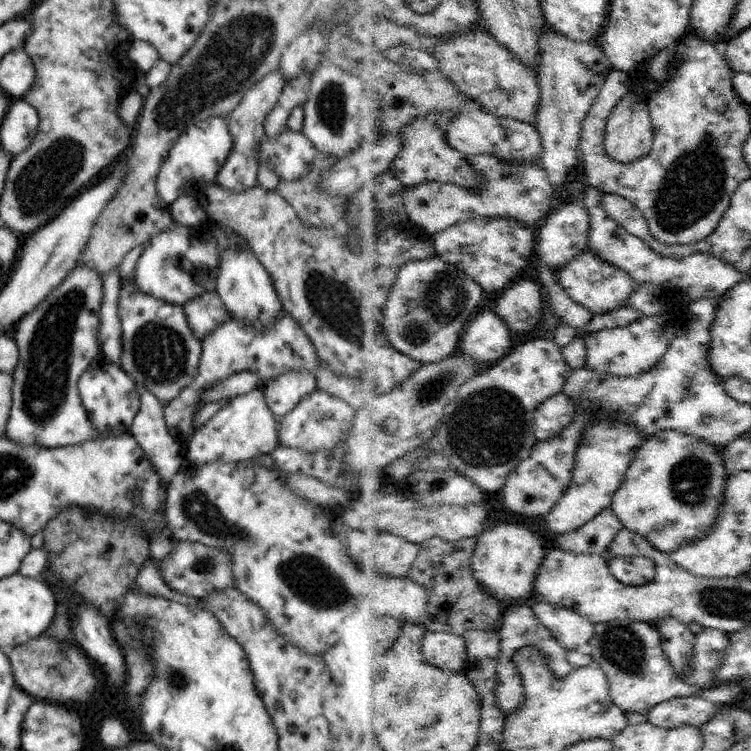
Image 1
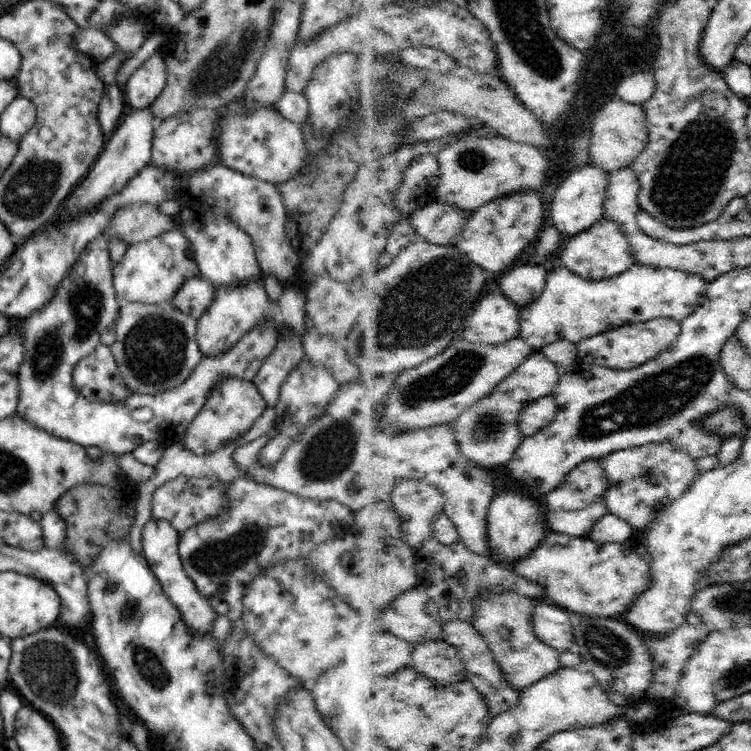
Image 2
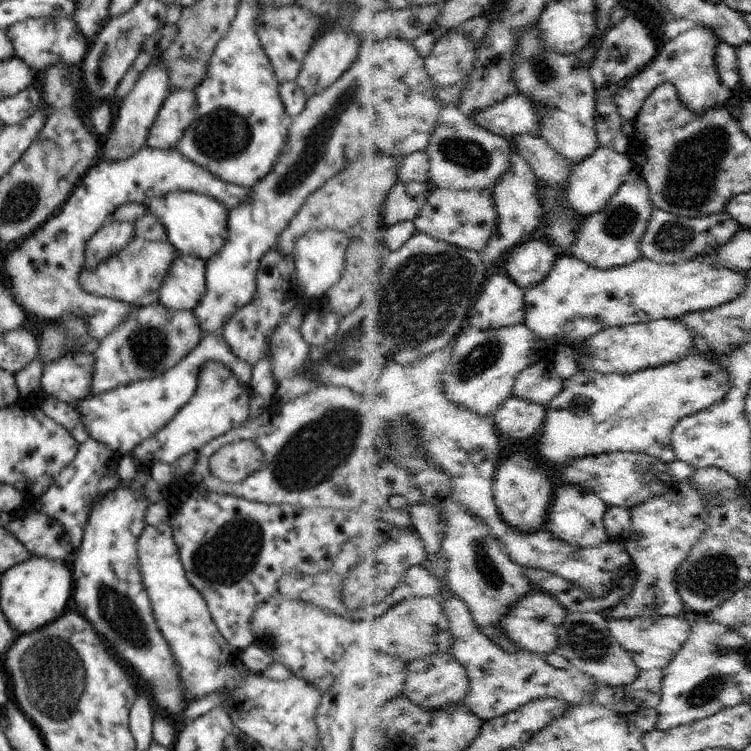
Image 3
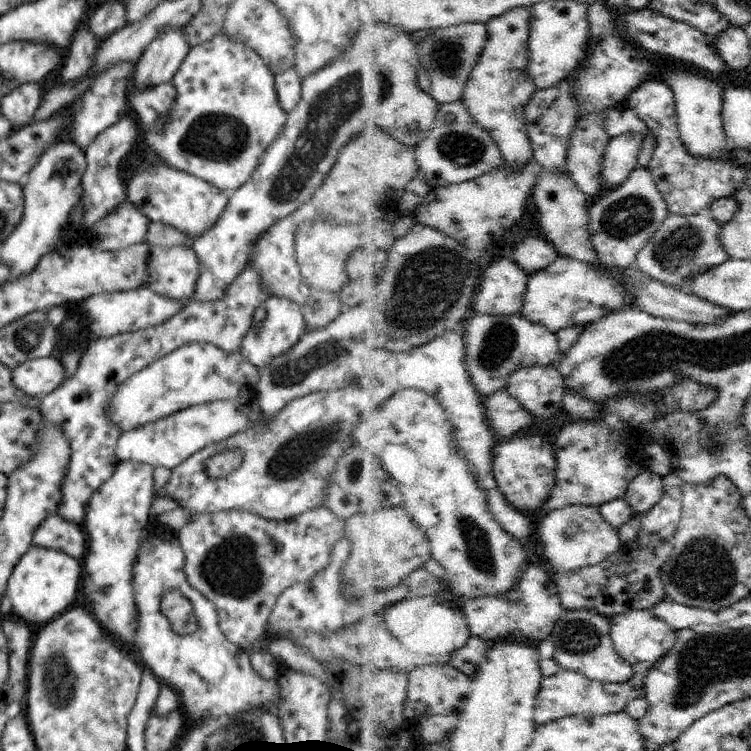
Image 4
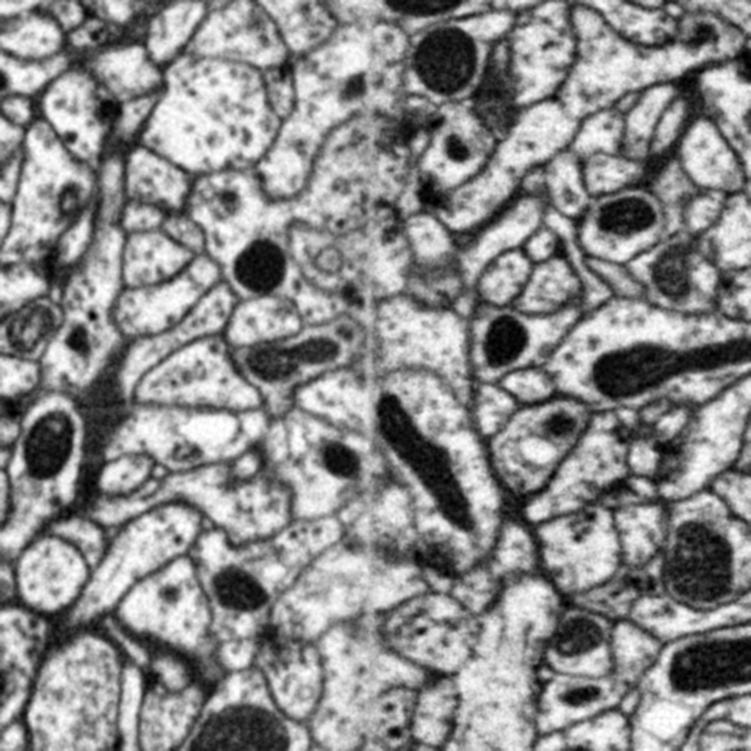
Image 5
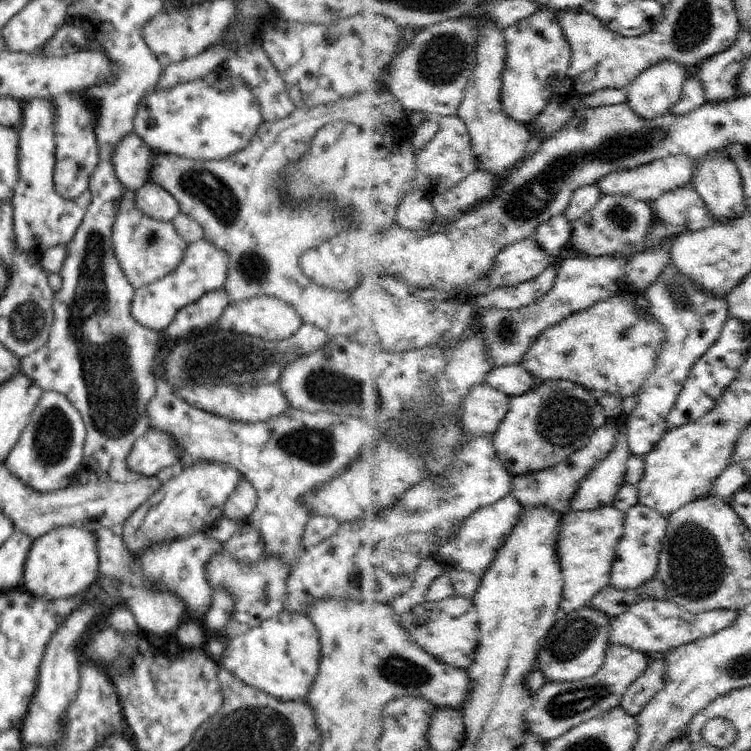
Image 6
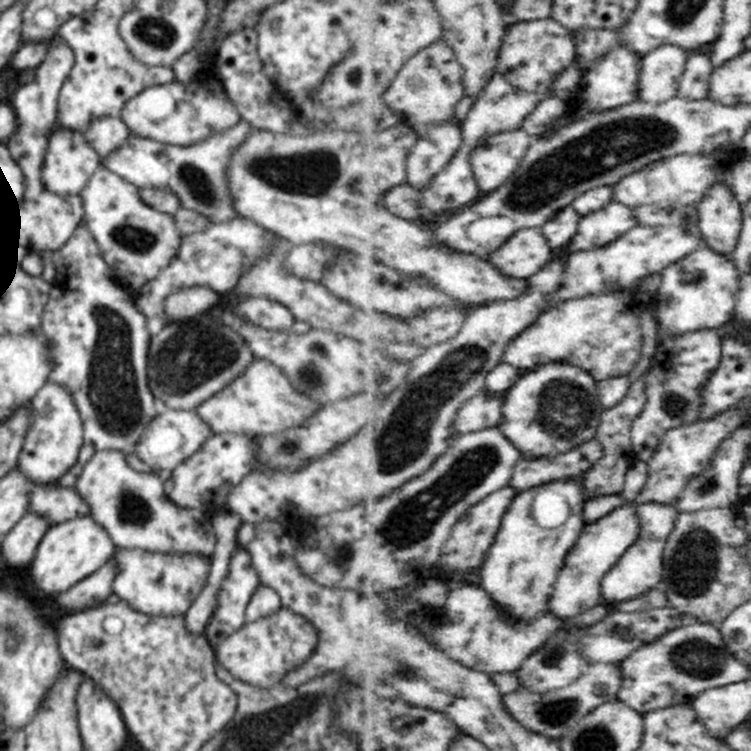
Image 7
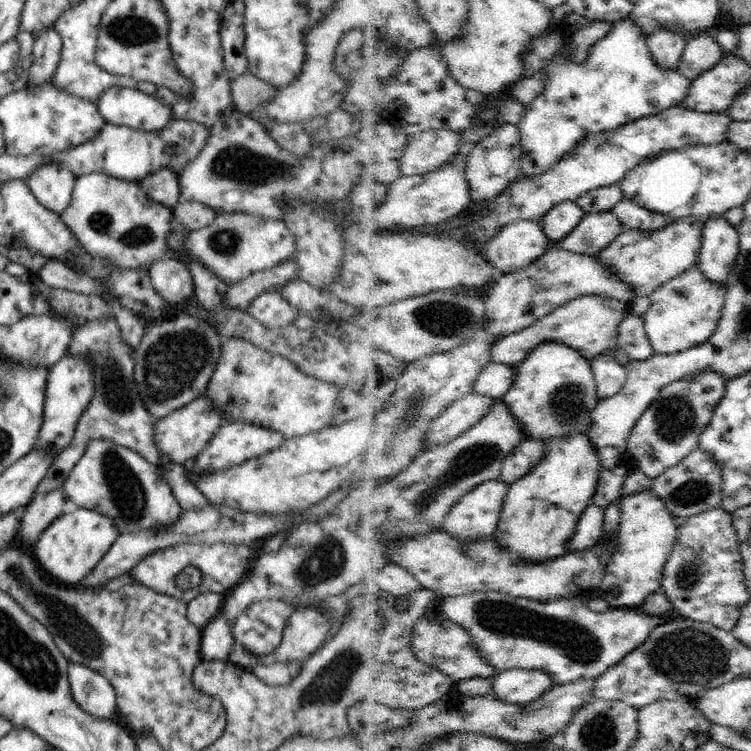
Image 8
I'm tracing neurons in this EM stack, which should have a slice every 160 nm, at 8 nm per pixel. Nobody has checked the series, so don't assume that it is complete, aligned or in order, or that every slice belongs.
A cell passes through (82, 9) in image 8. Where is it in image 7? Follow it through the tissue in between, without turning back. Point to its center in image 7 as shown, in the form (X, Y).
(106, 74)

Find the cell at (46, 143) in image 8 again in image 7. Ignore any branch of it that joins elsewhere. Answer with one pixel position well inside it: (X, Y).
(107, 134)

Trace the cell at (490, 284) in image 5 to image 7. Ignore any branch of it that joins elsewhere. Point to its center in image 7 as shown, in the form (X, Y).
(529, 252)

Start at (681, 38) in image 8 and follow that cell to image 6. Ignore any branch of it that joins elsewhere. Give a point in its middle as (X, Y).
(659, 91)

